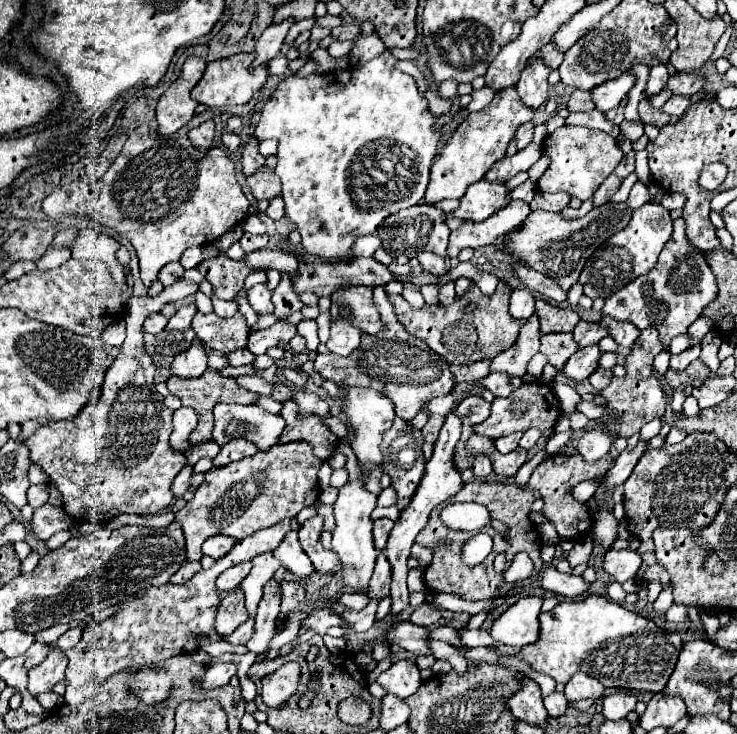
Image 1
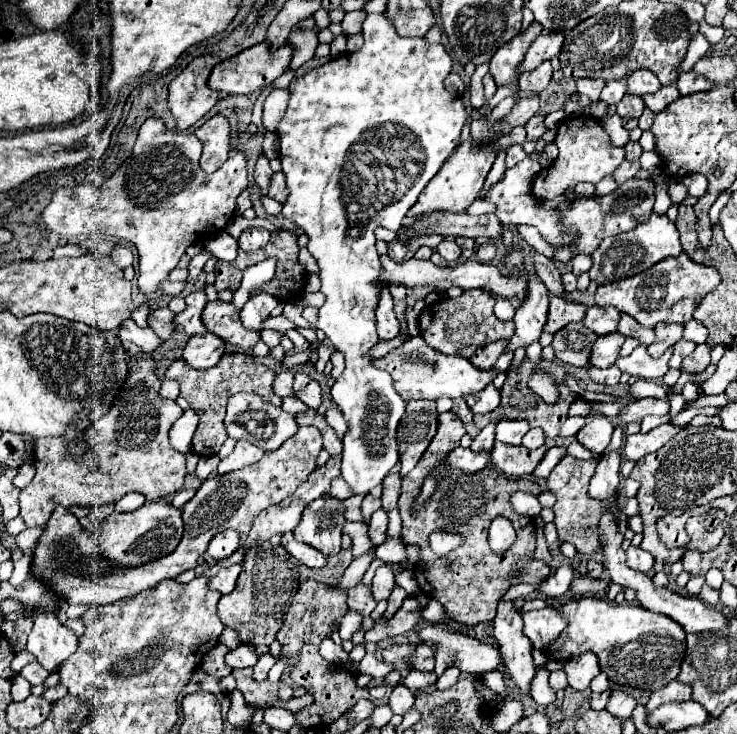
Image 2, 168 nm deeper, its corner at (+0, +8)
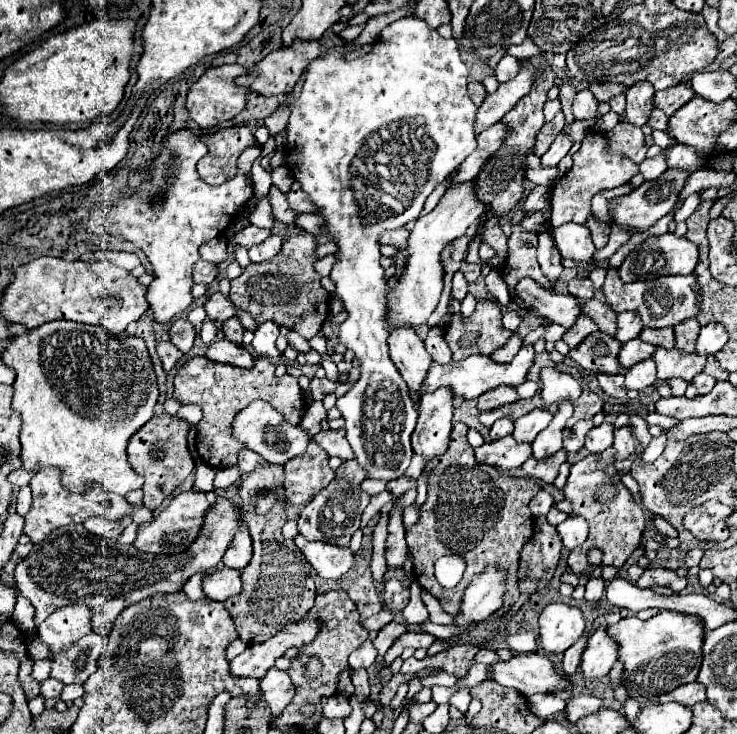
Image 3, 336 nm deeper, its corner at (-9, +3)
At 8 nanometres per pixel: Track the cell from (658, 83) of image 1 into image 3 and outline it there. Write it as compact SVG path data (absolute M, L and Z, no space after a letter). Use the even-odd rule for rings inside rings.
M638 82L626 90L626 122L644 126L654 106L654 88L650 82Z

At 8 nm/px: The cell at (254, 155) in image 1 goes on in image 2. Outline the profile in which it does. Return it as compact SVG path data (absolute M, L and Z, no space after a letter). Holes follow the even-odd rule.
M261 155L261 157L257 159L257 163L255 163L255 173L253 173L255 183L261 187L261 193L259 193L261 197L263 197L263 195L267 195L271 175L273 175L273 171L271 171L271 167L269 167L269 159L267 159L265 155Z

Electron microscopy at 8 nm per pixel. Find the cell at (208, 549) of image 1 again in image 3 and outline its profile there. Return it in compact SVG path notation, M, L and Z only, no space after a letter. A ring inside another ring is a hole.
M244 530L244 532L238 532L238 536L234 536L234 540L230 542L222 562L228 568L242 570L250 562L250 556L252 556L252 540L250 540L248 530Z

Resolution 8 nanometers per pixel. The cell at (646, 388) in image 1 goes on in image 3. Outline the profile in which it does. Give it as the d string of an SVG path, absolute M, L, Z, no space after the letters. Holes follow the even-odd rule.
M686 320L682 324L676 324L674 336L676 336L676 350L682 354L692 354L694 352L694 342L698 338L700 324L698 320Z

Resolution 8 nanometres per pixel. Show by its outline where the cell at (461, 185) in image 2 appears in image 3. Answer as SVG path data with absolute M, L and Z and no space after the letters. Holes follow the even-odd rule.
M476 178L464 184L454 184L454 188L450 186L446 194L440 198L440 202L436 204L436 208L430 214L424 214L416 220L410 232L408 248L406 248L406 256L408 256L406 270L398 278L398 284L390 290L390 328L392 326L420 326L434 312L442 294L442 286L444 286L442 284L444 270L440 264L442 248L448 242L462 236L466 228L476 218L480 218L482 212L486 210L486 204L478 200L474 186L476 186Z

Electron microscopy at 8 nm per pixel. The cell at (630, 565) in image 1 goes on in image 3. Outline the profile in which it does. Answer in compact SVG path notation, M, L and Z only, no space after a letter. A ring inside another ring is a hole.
M650 566L642 572L642 576L636 580L636 586L640 588L652 588L652 586L670 586L674 592L682 592L686 588L688 580L684 576L678 576L674 570Z

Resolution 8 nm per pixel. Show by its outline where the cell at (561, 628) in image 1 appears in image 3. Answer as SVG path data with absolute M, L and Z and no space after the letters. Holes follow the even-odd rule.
M662 610L648 620L638 620L636 616L622 618L618 624L608 626L606 632L618 644L618 660L624 664L630 690L646 692L646 698L656 698L696 680L704 636L704 624L698 616Z

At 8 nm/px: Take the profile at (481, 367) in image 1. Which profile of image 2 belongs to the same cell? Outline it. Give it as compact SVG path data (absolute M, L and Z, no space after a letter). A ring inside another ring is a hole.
M499 339L497 343L489 343L489 345L481 347L481 349L471 357L471 361L473 361L475 367L479 367L479 369L491 369L491 367L495 365L497 357L505 351L505 343L509 343L509 341L507 341L507 339Z

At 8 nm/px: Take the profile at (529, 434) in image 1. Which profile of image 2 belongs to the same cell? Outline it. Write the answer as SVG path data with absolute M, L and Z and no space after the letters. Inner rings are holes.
M531 429L525 437L523 437L523 445L527 447L527 449L539 449L541 445L545 445L545 433L543 433L543 429Z

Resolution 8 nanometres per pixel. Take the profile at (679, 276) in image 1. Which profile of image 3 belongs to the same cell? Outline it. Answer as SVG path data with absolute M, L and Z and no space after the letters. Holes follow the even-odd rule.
M614 268L608 270L606 274L606 282L602 286L602 292L606 296L608 306L614 312L624 312L624 310L632 310L636 314L640 314L642 324L646 328L664 328L664 326L676 326L684 320L696 318L700 304L702 304L702 292L700 286L696 282L696 274L688 274L688 276L660 276L656 280L648 280L648 282L632 282L632 284L624 284L618 276L618 272Z

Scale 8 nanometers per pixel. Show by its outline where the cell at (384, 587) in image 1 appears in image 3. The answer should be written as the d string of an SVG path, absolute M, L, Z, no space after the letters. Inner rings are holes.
M398 580L386 582L386 586L384 586L384 604L386 604L388 610L402 612L404 606L408 604L408 598L410 598L408 588L398 584Z

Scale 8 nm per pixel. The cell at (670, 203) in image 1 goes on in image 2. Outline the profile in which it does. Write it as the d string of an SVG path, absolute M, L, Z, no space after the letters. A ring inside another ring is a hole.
M687 175L687 177L683 177L683 183L687 185L689 195L701 197L707 191L707 179L703 175Z

